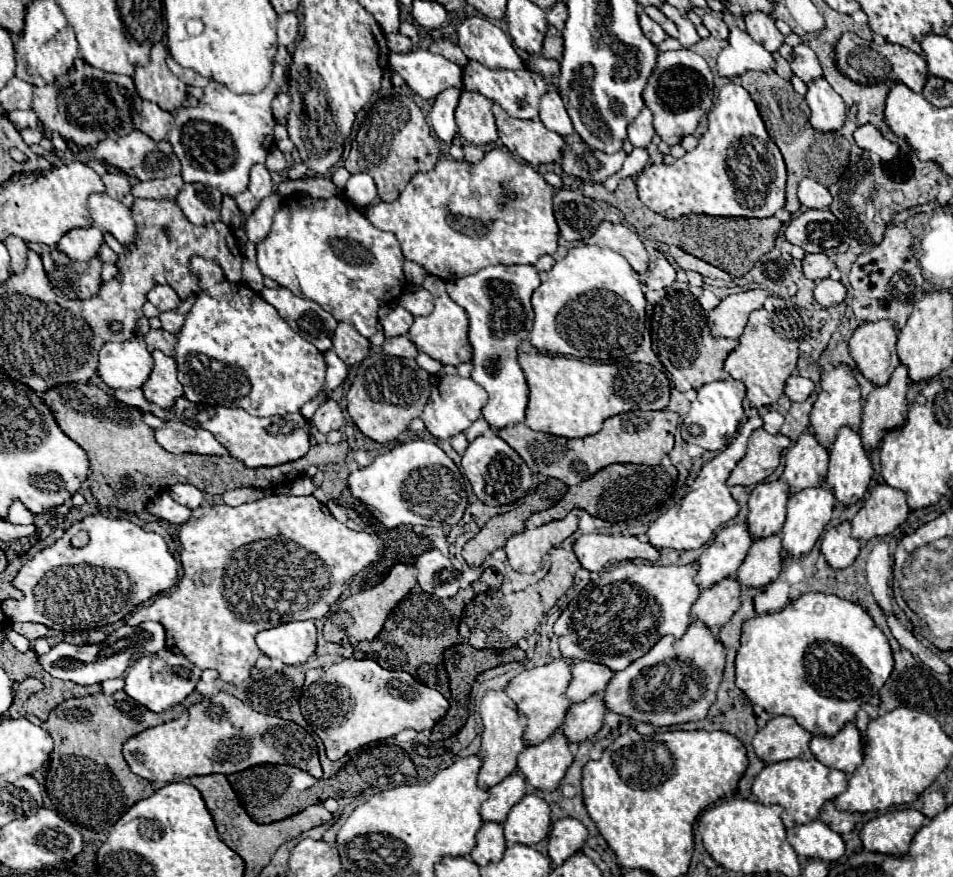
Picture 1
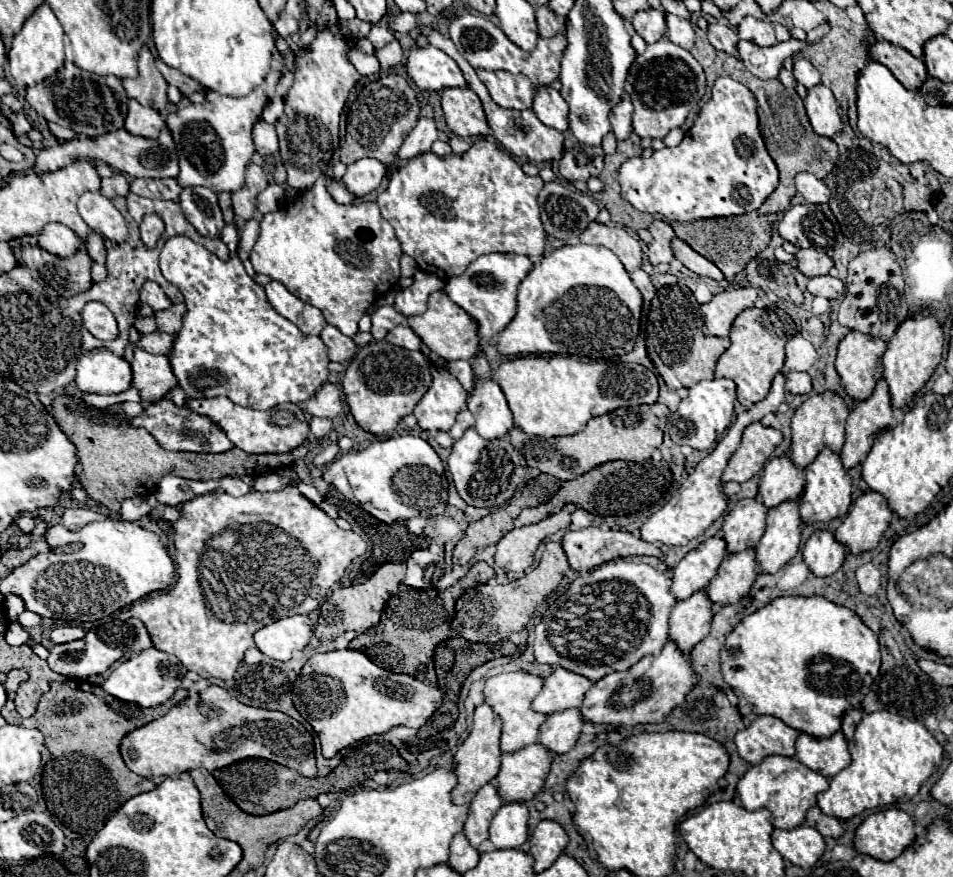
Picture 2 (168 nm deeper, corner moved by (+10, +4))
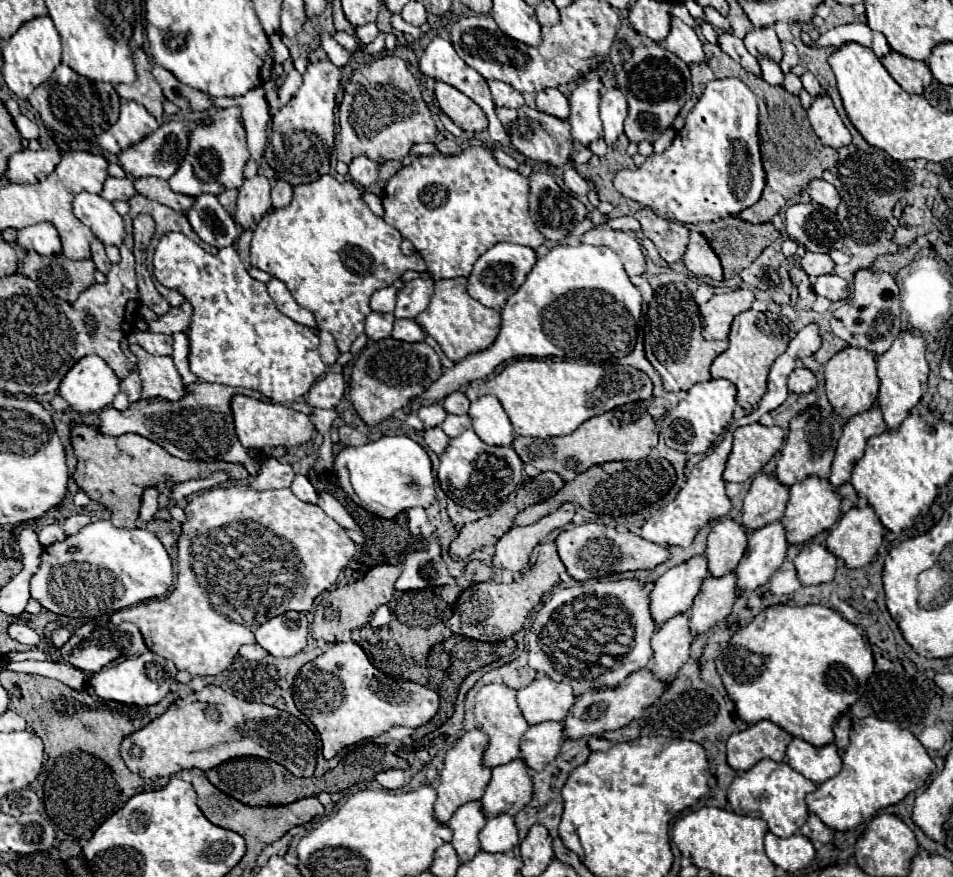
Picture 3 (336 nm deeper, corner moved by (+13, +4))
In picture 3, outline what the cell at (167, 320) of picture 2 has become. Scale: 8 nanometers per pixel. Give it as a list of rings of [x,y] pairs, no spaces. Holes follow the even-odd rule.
[[[184,302],[182,306],[170,308],[156,322],[148,322],[148,330],[150,332],[160,332],[160,334],[184,332],[190,326],[190,318],[192,318],[192,306],[190,306],[190,302]]]

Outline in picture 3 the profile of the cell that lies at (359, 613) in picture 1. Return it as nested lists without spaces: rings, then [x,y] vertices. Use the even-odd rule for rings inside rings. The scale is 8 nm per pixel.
[[[382,564],[374,566],[362,580],[348,584],[348,586],[338,586],[330,590],[322,600],[318,600],[318,606],[314,610],[314,622],[312,622],[312,636],[316,640],[326,640],[326,642],[336,642],[338,636],[346,630],[356,630],[364,626],[366,622],[372,620],[372,614],[378,610],[378,606],[388,604],[394,594],[394,582],[400,576],[398,566]]]

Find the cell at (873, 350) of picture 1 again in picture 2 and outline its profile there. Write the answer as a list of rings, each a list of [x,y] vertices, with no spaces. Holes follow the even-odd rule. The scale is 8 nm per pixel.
[[[851,330],[839,344],[835,368],[843,380],[847,394],[855,400],[871,396],[877,380],[883,376],[881,356],[887,344],[873,336]]]

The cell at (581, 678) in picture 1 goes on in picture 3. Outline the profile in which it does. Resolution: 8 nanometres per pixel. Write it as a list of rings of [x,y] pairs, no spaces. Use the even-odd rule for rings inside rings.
[[[538,674],[532,684],[516,692],[516,700],[526,722],[534,726],[548,720],[562,722],[574,704],[574,694],[570,686]]]

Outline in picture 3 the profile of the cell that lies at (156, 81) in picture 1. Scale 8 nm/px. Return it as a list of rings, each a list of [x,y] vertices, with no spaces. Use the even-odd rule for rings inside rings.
[[[136,50],[134,52],[134,60],[136,60],[136,68],[138,68],[138,78],[132,84],[118,84],[116,92],[122,100],[134,100],[142,106],[146,106],[146,110],[154,116],[154,118],[162,118],[162,102],[164,102],[164,94],[158,86],[158,82],[152,76],[152,62],[150,58],[144,54],[144,50]]]

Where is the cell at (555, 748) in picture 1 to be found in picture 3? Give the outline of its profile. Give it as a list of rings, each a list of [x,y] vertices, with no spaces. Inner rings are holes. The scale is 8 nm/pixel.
[[[518,758],[504,766],[492,768],[492,778],[482,796],[482,812],[486,818],[498,814],[514,816],[532,798],[532,780],[528,766]]]

